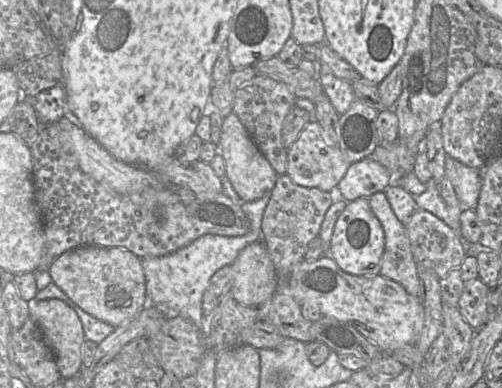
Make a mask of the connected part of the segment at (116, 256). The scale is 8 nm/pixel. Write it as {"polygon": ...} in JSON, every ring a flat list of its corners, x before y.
{"polygon":[[75,248,55,259,48,273,76,305,114,327,136,316,148,304,142,259,124,248]]}

